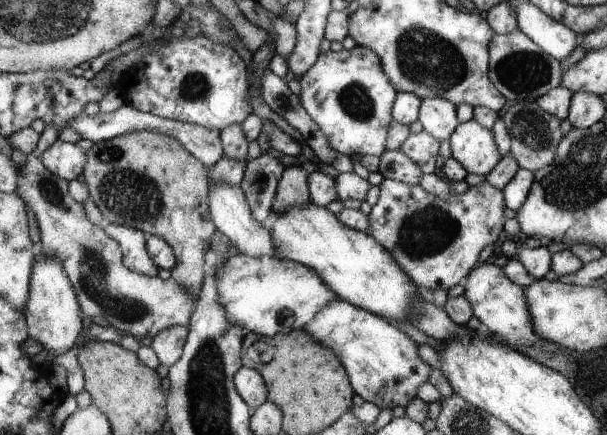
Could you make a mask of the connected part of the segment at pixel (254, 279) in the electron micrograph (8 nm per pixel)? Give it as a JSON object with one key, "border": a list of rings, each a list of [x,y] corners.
{"border":[[[240,252],[229,253],[229,259],[220,261],[216,268],[219,269],[220,301],[229,320],[242,326],[245,335],[254,332],[262,337],[274,337],[304,329],[321,309],[338,299],[314,268],[278,256],[258,258]]]}

